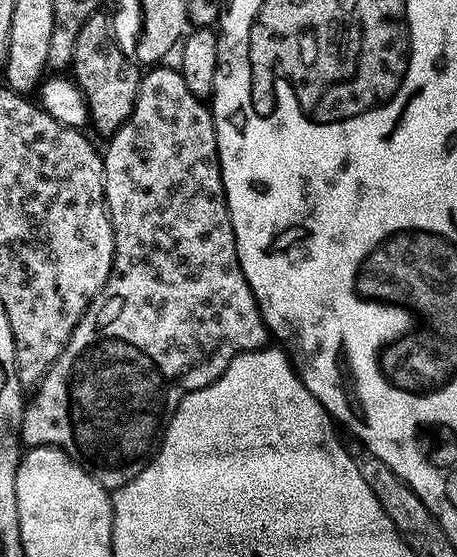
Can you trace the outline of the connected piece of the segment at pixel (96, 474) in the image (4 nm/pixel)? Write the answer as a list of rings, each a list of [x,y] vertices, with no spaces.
[[[155,66],[150,70],[142,73],[139,81],[139,89],[137,90],[137,96],[135,98],[135,105],[133,110],[129,114],[129,118],[123,125],[120,126],[117,131],[106,141],[107,152],[102,153],[103,158],[103,202],[107,212],[107,218],[109,221],[109,227],[111,229],[111,238],[113,241],[113,251],[111,253],[111,267],[104,279],[102,288],[95,293],[94,300],[88,304],[83,316],[77,323],[75,328],[71,332],[71,337],[67,339],[67,345],[61,350],[59,357],[51,363],[42,380],[39,381],[37,387],[34,389],[35,392],[26,401],[25,407],[22,409],[21,416],[51,416],[51,438],[46,445],[48,448],[60,448],[70,460],[81,465],[102,488],[108,490],[114,490],[119,488],[122,484],[127,484],[132,478],[142,470],[143,465],[151,459],[162,435],[164,428],[167,427],[167,421],[170,420],[171,416],[177,410],[177,406],[183,400],[184,396],[189,395],[193,390],[199,390],[205,386],[209,386],[216,378],[221,375],[224,370],[229,366],[229,362],[234,356],[240,356],[242,352],[254,352],[256,348],[264,347],[268,343],[269,333],[267,331],[267,324],[263,321],[263,315],[259,313],[259,303],[255,300],[253,290],[249,286],[249,282],[245,278],[245,274],[241,270],[239,265],[239,259],[237,258],[237,250],[235,249],[235,235],[233,234],[233,226],[231,225],[231,215],[227,209],[227,195],[223,189],[223,179],[219,173],[219,151],[217,150],[217,138],[215,137],[215,121],[211,119],[211,110],[206,103],[203,103],[198,97],[191,93],[189,88],[185,86],[185,78],[180,72],[174,67],[171,68],[159,68],[163,66]]]

